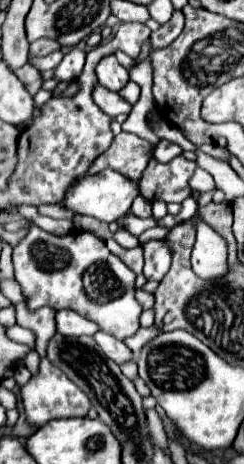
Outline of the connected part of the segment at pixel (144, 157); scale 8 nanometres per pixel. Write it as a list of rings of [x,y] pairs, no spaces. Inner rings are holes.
[[[121,132],[113,138],[113,144],[91,164],[89,174],[95,175],[105,168],[113,168],[127,178],[139,180],[145,166],[153,158],[155,147],[135,134]]]

